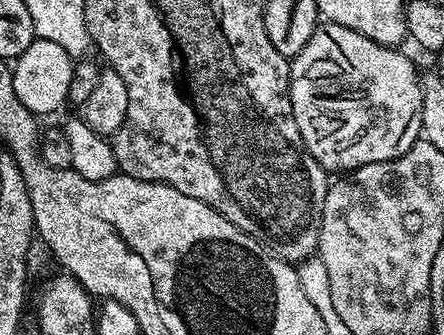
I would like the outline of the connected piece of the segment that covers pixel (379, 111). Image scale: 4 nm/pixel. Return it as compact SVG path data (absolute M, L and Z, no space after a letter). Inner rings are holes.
M325 22L317 27L307 46L292 57L289 93L305 149L329 174L344 174L371 162L399 158L399 154L407 154L407 150L411 150L413 143L421 136L423 90L416 66L401 50L371 42L371 38L365 38L355 30L347 30L347 26Z

